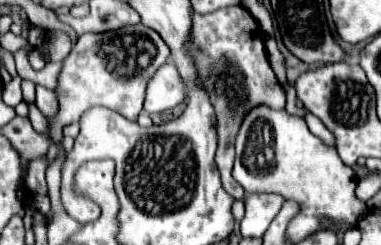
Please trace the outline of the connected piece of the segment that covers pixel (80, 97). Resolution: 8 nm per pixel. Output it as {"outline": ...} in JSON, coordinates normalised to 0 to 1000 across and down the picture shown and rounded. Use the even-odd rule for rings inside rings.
{"outline":[[[375,98],[328,106],[307,131],[276,131],[260,147],[213,147],[186,220],[171,237],[155,302],[155,465],[134,498],[134,571],[150,580],[165,514],[207,498],[213,465],[244,433],[276,433],[312,457],[333,490],[360,490],[375,441],[386,335],[402,318],[407,286],[438,253],[438,237],[444,196],[428,155]]]}

